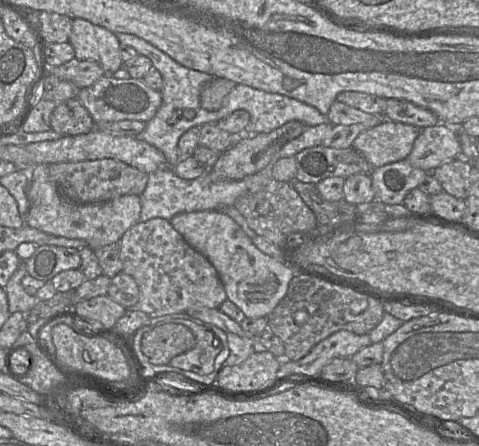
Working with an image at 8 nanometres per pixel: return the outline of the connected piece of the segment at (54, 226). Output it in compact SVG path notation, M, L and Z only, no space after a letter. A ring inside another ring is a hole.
M47 164L34 166L31 187L28 190L26 225L47 234L84 240L91 249L118 243L123 234L139 222L140 197L134 194L99 202L80 204L64 198L50 179Z

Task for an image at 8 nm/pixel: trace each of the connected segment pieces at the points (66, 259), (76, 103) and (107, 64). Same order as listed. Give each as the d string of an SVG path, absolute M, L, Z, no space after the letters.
M49 244L39 245L26 261L28 274L44 282L62 271L79 269L80 264L79 249Z
M78 98L67 99L50 115L51 129L63 136L85 134L95 129L95 122Z
M72 19L69 43L73 46L77 59L97 62L106 74L114 74L124 64L117 35L88 20Z

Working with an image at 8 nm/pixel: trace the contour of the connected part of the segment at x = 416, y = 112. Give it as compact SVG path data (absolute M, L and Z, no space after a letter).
M386 99L383 116L391 121L414 125L421 130L440 123L432 111L399 99Z

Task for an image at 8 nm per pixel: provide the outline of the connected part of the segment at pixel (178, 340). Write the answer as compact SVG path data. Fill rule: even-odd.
M158 323L142 336L141 350L155 365L169 365L171 359L195 346L193 332L182 324Z

